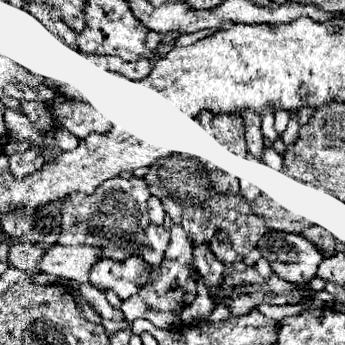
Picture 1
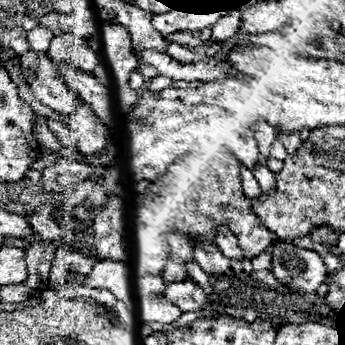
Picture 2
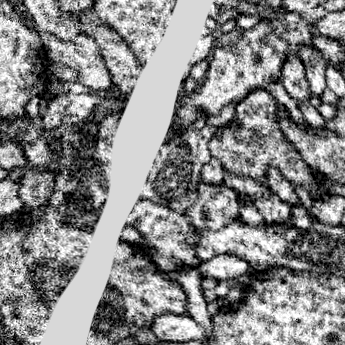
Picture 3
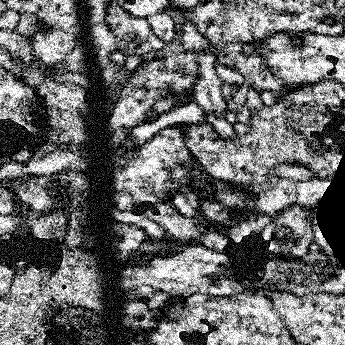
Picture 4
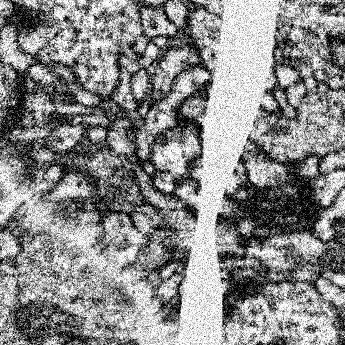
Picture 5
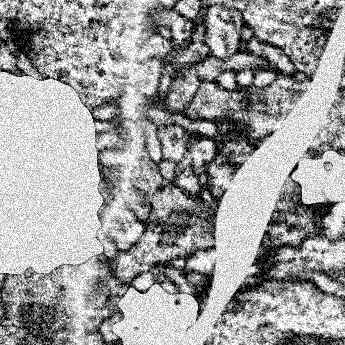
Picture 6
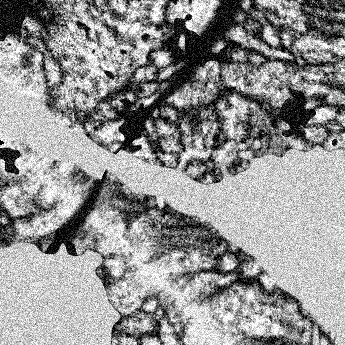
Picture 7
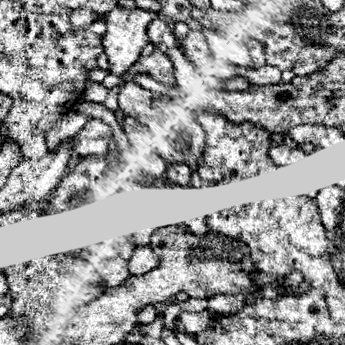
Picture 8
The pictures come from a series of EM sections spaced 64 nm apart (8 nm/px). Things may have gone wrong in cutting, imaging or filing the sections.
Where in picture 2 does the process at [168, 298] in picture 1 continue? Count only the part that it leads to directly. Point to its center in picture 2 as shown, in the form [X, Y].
[183, 250]

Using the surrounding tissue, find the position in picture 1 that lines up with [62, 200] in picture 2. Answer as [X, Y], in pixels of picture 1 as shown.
[25, 190]

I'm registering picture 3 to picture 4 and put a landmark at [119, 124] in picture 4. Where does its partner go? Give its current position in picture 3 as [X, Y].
[217, 90]

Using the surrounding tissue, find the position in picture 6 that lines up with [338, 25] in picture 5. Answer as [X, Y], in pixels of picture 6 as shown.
[321, 17]

